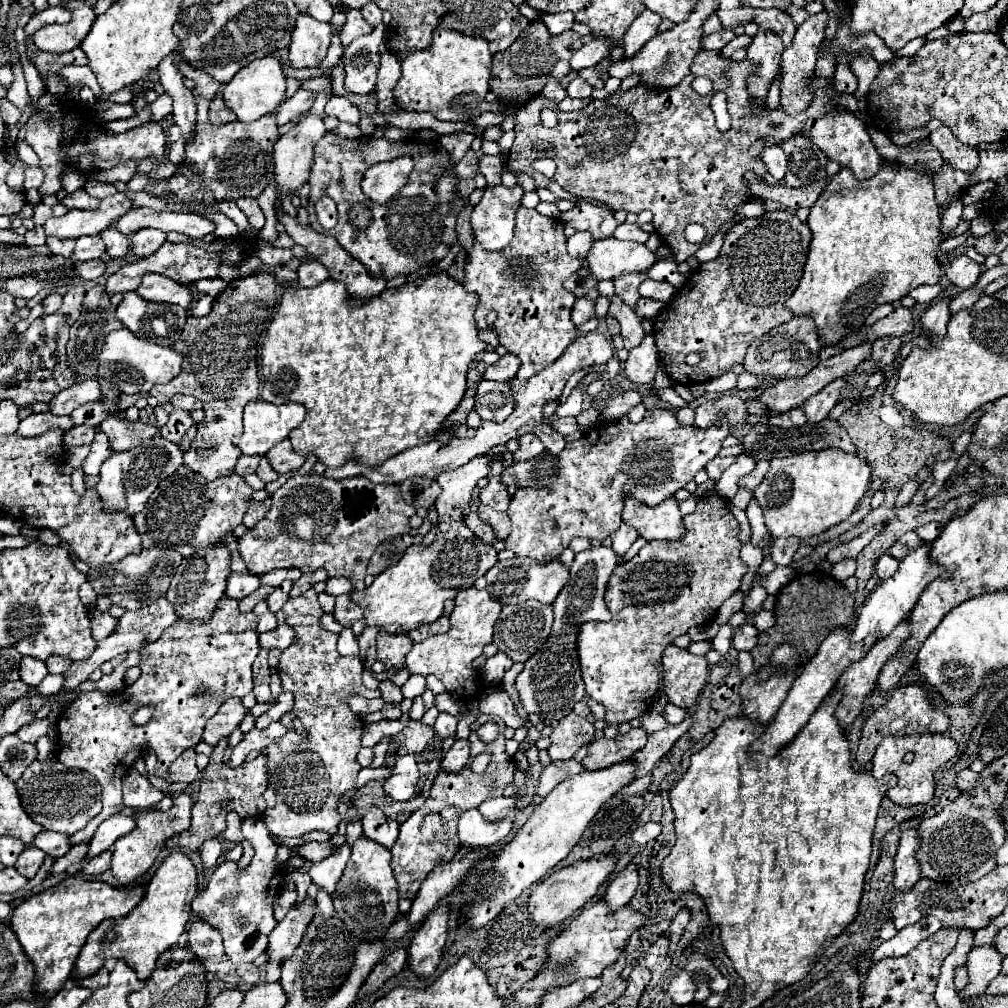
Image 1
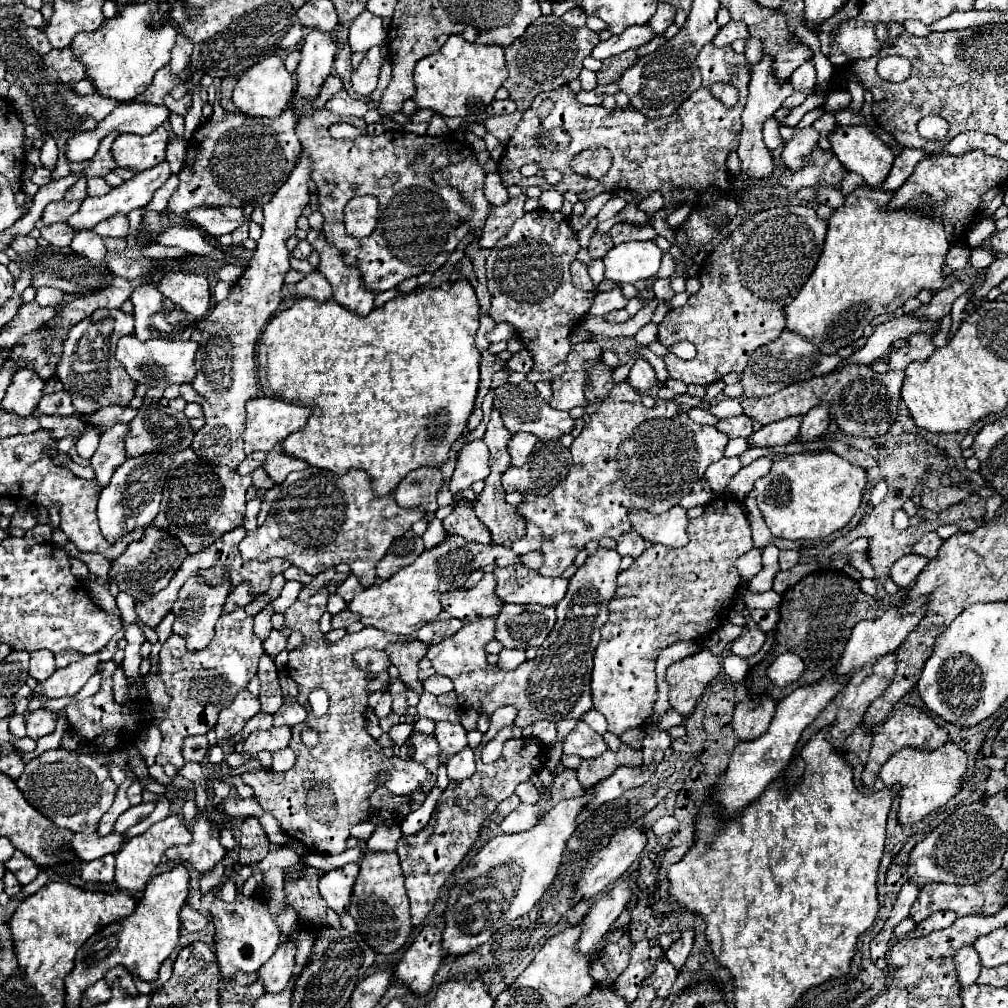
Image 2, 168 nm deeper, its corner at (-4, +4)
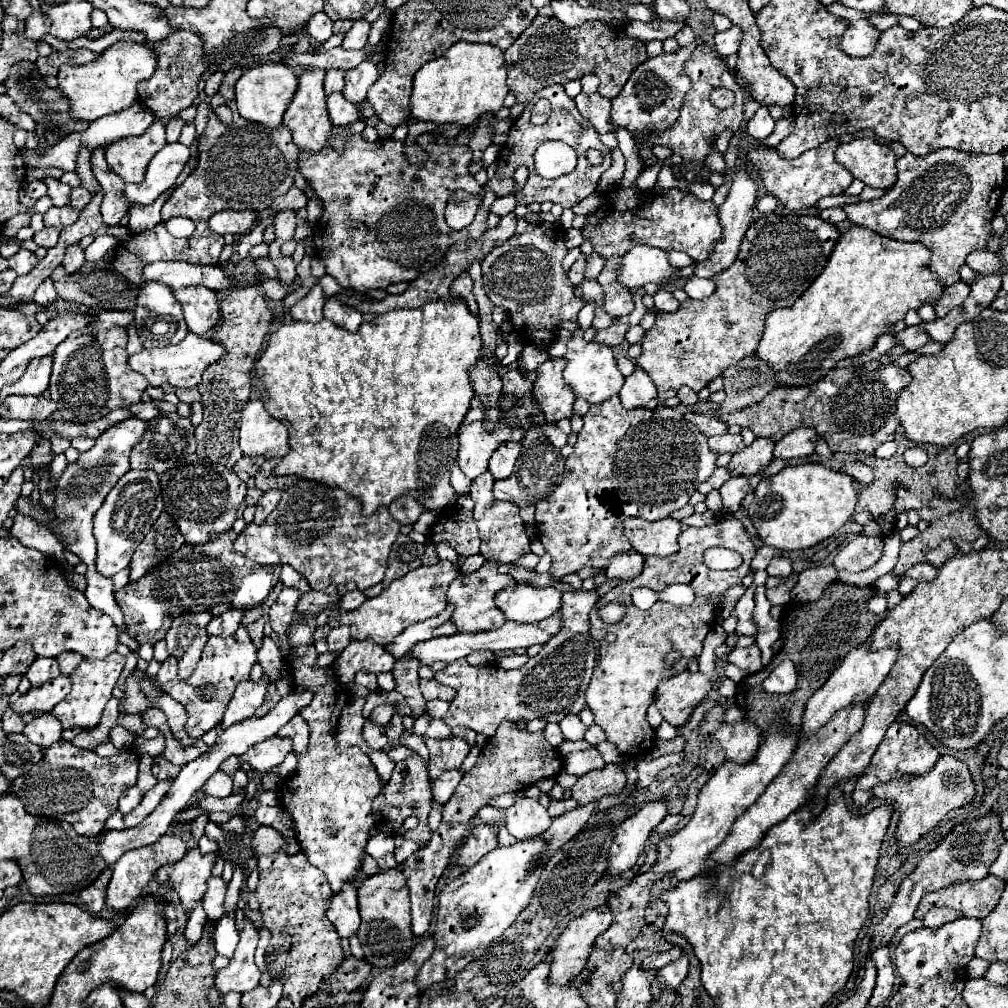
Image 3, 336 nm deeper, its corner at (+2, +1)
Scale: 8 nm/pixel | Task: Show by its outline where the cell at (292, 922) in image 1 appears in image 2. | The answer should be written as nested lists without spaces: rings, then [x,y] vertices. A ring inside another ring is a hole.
[[[288,938],[280,944],[274,956],[258,970],[258,980],[264,982],[266,992],[280,992],[288,986],[294,970],[294,956],[296,956],[296,942]]]

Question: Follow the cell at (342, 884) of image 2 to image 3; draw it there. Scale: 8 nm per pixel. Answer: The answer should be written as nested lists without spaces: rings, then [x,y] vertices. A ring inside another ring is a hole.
[[[350,881],[344,885],[340,893],[330,899],[328,919],[334,923],[338,935],[342,939],[350,939],[358,933],[360,915],[358,915],[358,899],[356,899],[356,883]]]

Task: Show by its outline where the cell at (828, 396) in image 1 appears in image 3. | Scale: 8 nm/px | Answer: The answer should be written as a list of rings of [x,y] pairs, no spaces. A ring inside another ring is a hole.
[[[810,427],[794,429],[792,433],[784,435],[780,441],[776,441],[774,447],[774,459],[800,459],[814,453],[818,435]]]

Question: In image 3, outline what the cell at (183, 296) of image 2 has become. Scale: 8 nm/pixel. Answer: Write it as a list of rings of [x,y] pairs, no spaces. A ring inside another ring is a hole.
[[[184,287],[174,293],[192,333],[204,335],[220,323],[220,301],[214,291],[206,287]]]

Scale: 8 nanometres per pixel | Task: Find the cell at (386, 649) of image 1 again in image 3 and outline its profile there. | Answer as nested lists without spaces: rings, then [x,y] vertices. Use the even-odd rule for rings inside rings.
[[[408,657],[398,659],[392,669],[392,675],[396,679],[396,691],[406,697],[406,703],[412,709],[412,719],[418,719],[426,713],[426,699],[418,689],[418,669],[420,663]]]

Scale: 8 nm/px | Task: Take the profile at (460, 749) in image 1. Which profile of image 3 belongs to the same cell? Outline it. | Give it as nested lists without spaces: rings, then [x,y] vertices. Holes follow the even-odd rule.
[[[458,769],[444,771],[444,773],[430,785],[434,801],[438,801],[438,803],[442,803],[442,805],[448,803],[448,799],[452,797],[454,789],[456,789],[458,783],[460,783],[460,779],[462,779],[462,773],[460,773]]]

